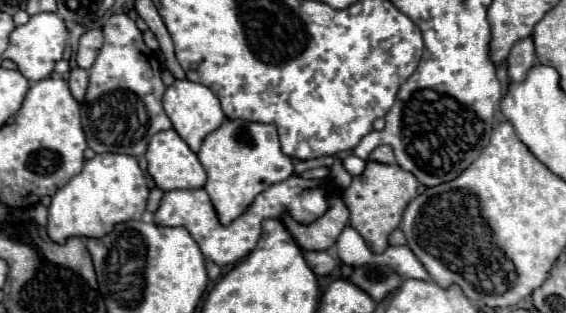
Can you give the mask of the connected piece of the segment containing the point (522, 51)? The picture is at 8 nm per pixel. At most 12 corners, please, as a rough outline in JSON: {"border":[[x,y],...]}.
{"border":[[519,40],[507,58],[511,82],[523,82],[537,64],[533,40]]}

